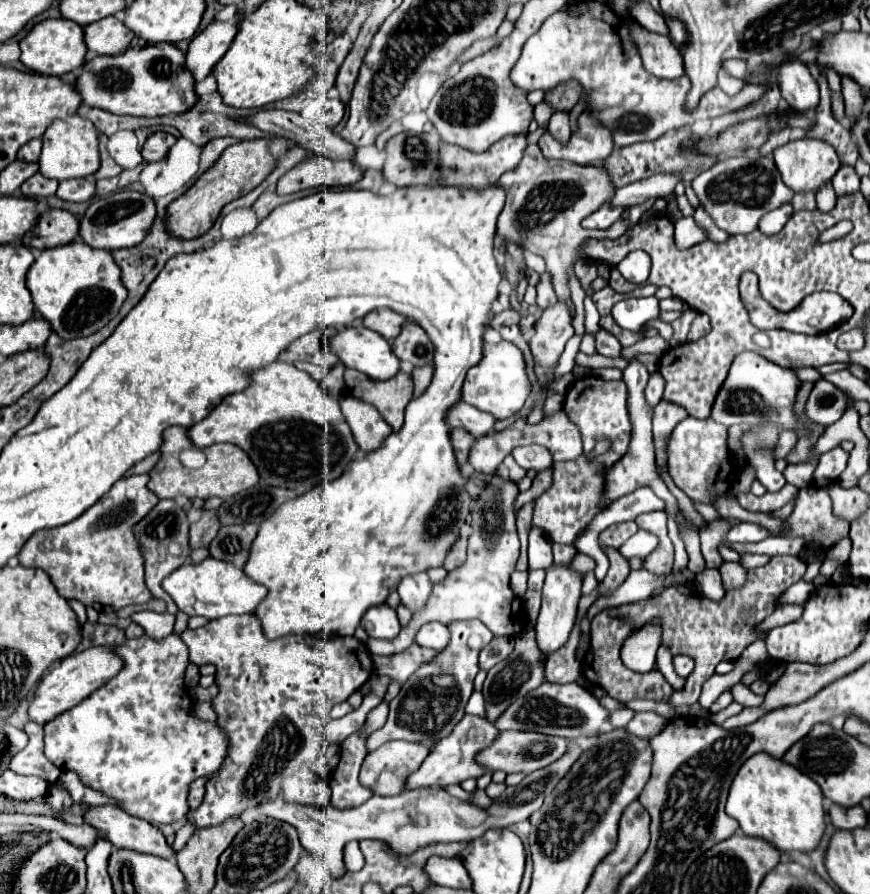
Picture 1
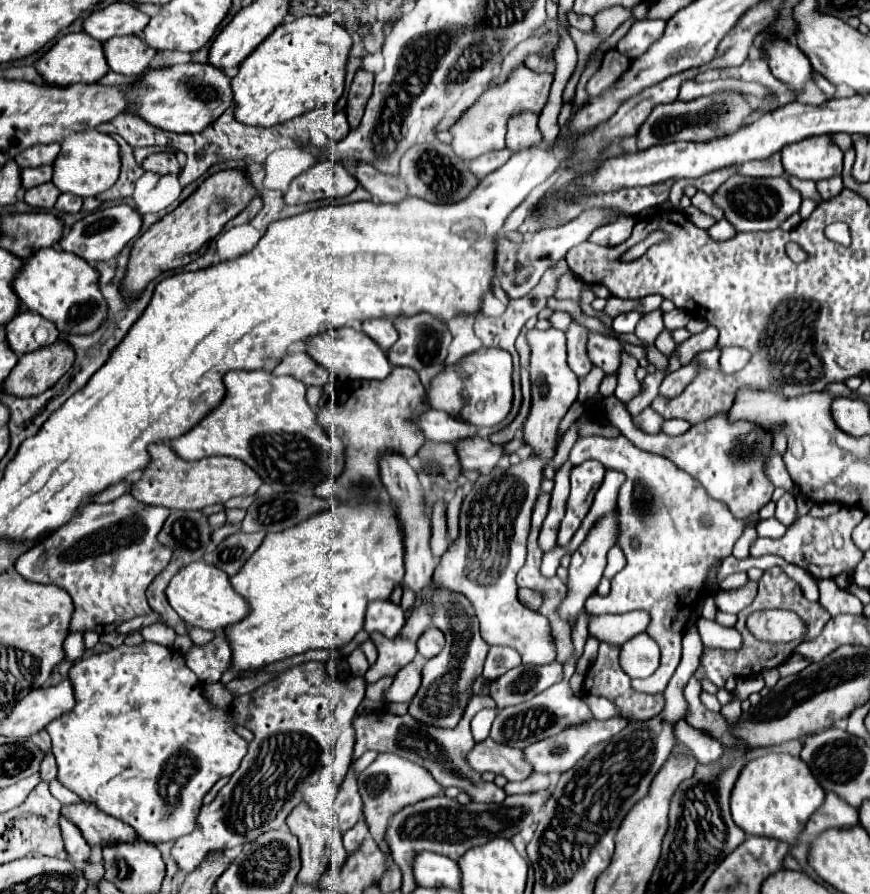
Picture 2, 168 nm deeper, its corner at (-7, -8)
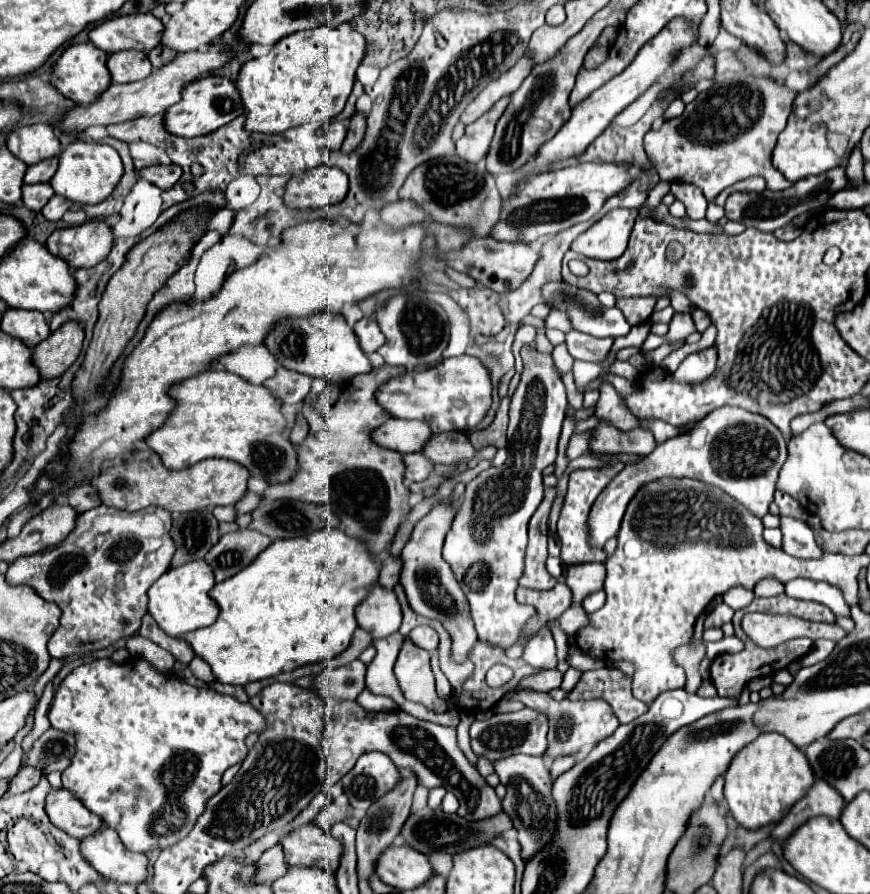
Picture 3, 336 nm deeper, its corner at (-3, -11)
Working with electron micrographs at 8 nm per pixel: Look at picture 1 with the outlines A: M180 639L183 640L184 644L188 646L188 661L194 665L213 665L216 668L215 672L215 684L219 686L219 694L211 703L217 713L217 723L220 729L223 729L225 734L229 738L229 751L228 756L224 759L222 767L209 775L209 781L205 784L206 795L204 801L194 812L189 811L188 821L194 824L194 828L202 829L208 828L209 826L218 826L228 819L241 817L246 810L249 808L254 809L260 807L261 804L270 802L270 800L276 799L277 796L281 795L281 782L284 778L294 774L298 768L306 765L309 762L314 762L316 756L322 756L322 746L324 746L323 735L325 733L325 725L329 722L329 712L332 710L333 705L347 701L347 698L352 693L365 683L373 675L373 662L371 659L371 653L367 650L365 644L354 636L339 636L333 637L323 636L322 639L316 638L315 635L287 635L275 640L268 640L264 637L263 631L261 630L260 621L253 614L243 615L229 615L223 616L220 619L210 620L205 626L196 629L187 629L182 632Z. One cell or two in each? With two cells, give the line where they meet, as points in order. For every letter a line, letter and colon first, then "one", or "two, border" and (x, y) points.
A: one

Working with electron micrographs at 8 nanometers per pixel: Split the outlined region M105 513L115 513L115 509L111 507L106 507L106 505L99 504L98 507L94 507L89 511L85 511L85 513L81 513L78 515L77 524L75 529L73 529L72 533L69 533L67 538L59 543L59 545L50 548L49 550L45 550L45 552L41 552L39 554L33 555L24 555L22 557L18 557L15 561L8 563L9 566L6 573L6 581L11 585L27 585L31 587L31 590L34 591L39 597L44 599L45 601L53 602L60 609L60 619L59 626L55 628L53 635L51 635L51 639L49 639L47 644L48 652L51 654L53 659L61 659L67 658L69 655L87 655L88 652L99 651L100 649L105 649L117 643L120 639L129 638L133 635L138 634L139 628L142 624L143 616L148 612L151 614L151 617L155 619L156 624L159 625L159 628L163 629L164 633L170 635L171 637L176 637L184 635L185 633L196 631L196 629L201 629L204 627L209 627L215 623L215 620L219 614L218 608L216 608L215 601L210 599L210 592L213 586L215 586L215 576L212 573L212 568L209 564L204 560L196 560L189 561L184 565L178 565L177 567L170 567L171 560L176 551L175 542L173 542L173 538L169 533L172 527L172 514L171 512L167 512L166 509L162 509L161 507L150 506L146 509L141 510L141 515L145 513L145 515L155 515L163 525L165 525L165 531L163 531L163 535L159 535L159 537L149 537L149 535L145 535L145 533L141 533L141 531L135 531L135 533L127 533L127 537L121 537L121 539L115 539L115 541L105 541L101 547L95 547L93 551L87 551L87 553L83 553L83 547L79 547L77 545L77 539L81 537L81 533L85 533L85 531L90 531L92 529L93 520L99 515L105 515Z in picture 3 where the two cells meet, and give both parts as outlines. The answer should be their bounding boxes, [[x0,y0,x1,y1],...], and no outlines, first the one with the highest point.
[[6,504,176,659],[147,559,219,638]]

